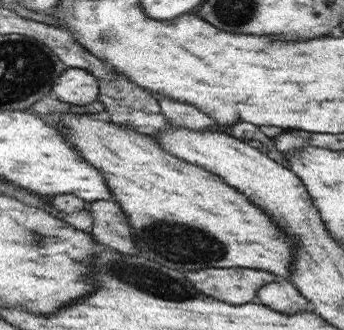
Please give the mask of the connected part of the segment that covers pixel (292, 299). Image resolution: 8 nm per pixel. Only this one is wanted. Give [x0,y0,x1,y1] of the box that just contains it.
[258,280,311,314]

